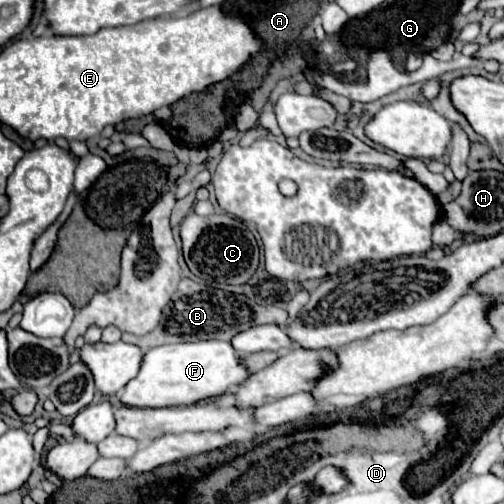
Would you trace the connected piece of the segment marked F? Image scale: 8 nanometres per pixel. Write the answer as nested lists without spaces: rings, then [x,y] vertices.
[[[196,341],[174,343],[148,349],[142,357],[140,371],[130,379],[118,399],[130,407],[174,407],[192,405],[206,397],[228,393],[248,377],[246,367],[240,363],[234,347],[228,341]]]

